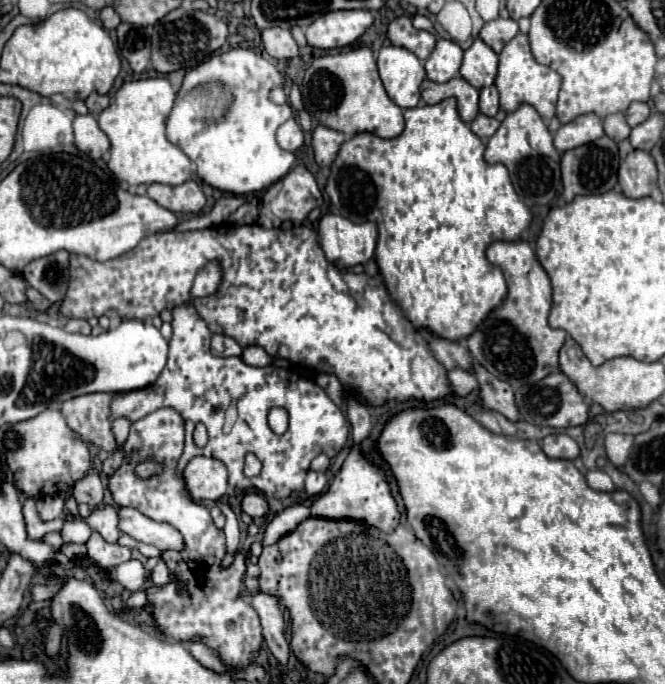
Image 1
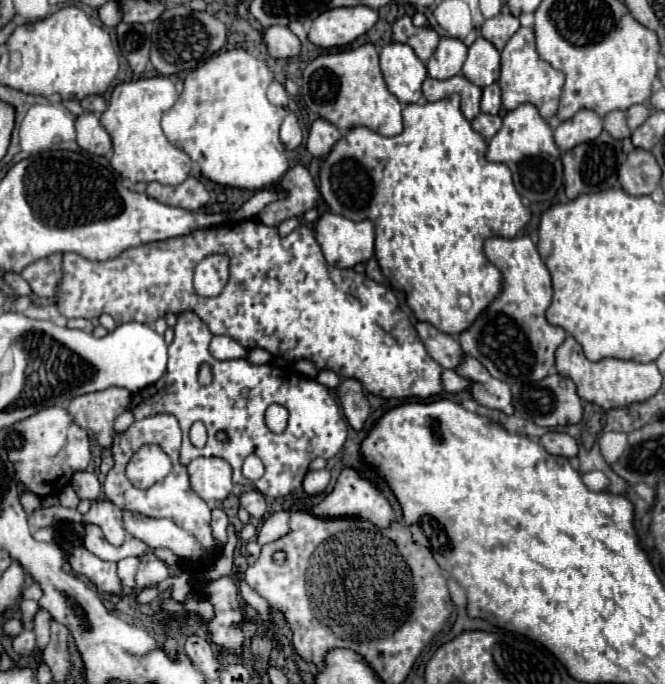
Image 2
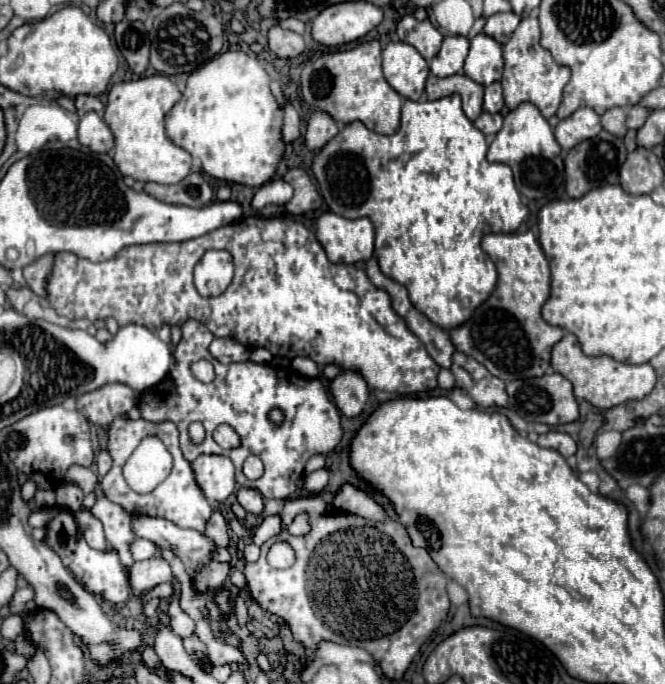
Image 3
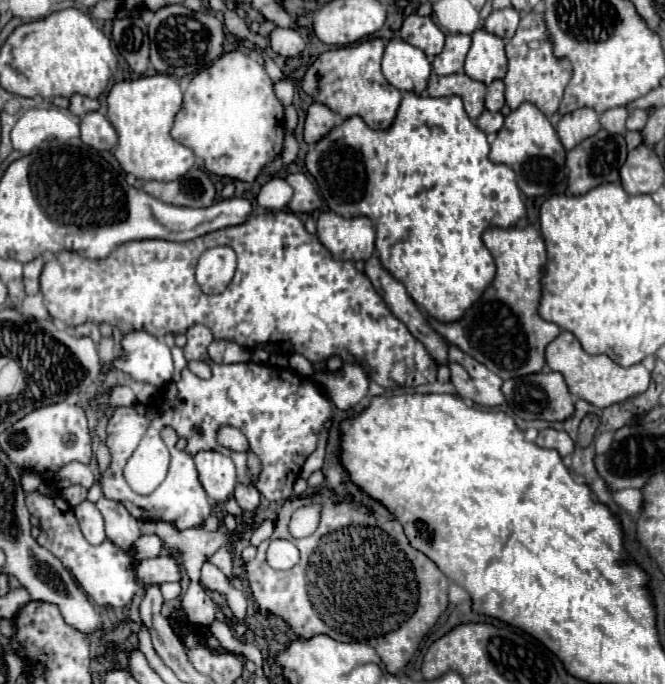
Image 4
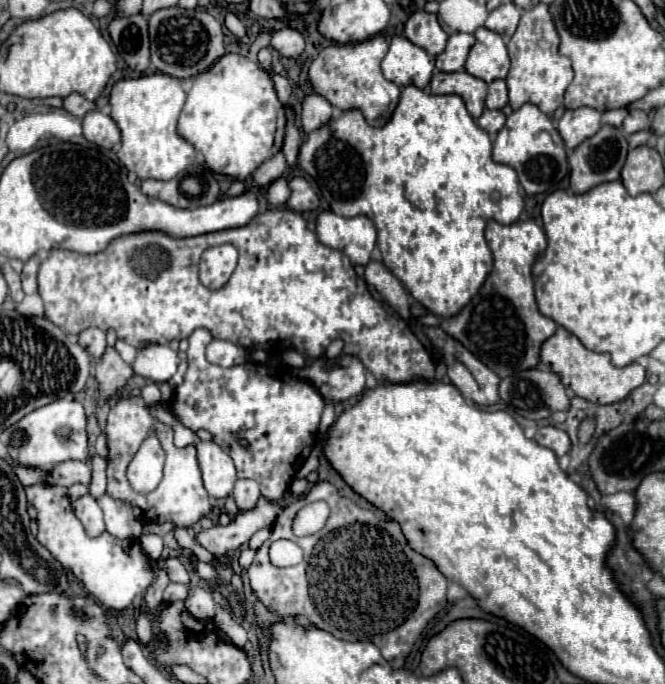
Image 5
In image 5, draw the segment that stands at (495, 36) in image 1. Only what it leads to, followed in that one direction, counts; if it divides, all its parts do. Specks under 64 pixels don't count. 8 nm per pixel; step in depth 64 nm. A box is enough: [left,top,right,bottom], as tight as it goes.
[486,2,520,40]

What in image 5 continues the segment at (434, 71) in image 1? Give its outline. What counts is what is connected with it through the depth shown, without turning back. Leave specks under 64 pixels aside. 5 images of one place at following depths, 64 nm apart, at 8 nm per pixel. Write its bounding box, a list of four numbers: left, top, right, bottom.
[436,32,474,72]

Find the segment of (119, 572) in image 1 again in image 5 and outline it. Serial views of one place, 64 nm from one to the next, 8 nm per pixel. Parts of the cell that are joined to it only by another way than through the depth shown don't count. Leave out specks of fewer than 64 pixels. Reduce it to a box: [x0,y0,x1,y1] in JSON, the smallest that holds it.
[98,496,142,540]

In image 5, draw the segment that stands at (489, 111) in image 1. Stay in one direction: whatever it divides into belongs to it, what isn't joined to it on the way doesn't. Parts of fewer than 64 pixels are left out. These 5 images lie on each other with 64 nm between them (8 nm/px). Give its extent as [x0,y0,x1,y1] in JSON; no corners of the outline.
[486,80,508,110]

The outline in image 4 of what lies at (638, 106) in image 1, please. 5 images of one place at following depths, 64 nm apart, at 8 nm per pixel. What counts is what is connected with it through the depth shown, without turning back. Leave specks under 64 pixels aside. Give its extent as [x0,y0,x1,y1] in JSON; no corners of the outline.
[626,110,648,130]

